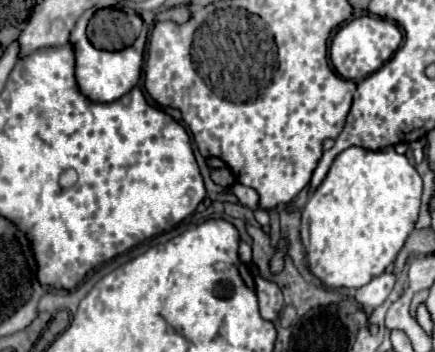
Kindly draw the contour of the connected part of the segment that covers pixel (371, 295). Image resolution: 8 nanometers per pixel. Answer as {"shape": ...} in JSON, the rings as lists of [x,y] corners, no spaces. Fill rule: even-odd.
{"shape":[[[382,273],[380,277],[374,277],[368,285],[360,287],[354,293],[354,299],[358,305],[362,305],[362,309],[366,311],[366,315],[370,315],[378,305],[384,303],[384,299],[390,295],[392,287],[396,283],[396,275],[392,273]]]}

